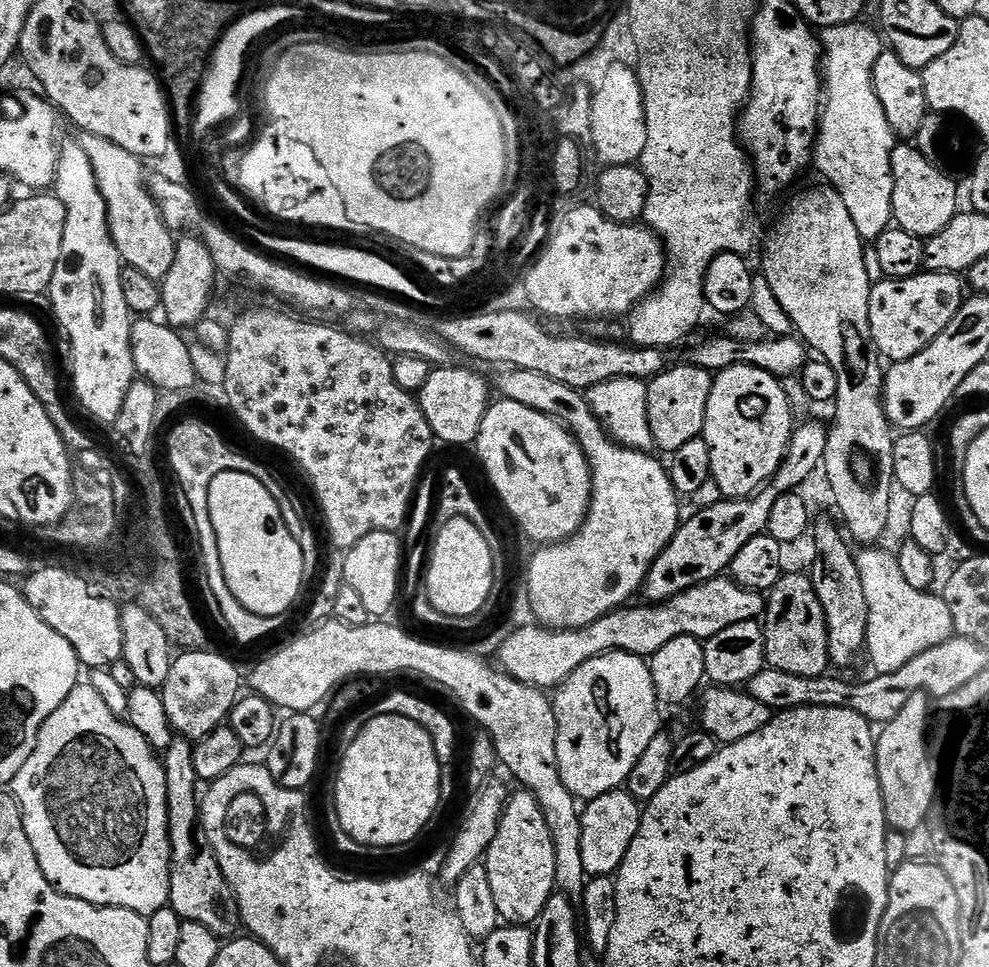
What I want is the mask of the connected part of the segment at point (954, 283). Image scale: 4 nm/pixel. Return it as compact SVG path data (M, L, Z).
M922 271L916 276L901 280L887 278L879 280L872 286L870 294L870 330L877 352L888 362L914 358L914 354L926 350L926 346L930 346L930 342L934 342L934 338L938 338L938 334L942 334L942 330L946 330L946 326L950 326L950 318L954 318L954 314L958 314L965 299L965 281L954 272Z

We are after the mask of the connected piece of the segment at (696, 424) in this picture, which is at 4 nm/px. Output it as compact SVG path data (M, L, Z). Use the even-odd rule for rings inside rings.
M681 362L677 368L669 366L647 381L650 434L654 434L656 448L662 450L661 453L667 454L678 450L678 446L694 442L694 438L704 435L706 402L710 402L713 379L713 373Z

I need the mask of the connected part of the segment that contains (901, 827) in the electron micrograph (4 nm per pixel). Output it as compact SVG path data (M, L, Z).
M922 691L911 696L906 706L898 710L898 718L883 725L876 738L878 782L882 786L882 802L886 810L888 827L893 832L907 834L922 823L929 822L938 800L938 768L935 763L932 765L932 756L928 753L928 720L930 724L930 697L927 692Z

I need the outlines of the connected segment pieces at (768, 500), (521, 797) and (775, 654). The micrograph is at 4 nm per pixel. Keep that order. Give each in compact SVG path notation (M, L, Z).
M820 420L797 423L783 462L763 490L751 496L726 498L718 502L718 506L710 506L710 510L696 512L689 520L687 517L674 539L668 543L668 548L662 550L662 554L658 554L658 558L650 566L648 576L644 579L643 595L648 595L645 597L652 602L669 600L702 582L723 577L732 567L734 554L738 554L738 550L742 550L742 546L746 546L750 538L761 535L767 529L774 502L778 502L782 494L803 489L803 484L815 472L821 471L828 429L829 425Z
M527 790L517 791L509 795L504 806L494 841L487 848L484 865L501 921L532 926L542 914L547 900L557 891L554 840L535 794Z
M785 571L772 591L767 593L762 627L767 667L786 670L786 674L798 674L802 678L818 678L829 671L832 659L826 614L822 602L818 602L811 575Z

